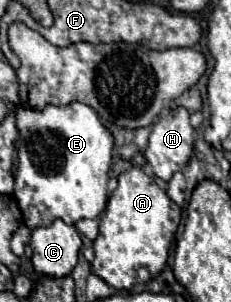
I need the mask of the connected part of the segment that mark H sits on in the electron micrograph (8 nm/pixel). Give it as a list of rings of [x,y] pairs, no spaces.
[[[175,107],[153,123],[149,145],[143,155],[153,173],[159,179],[169,181],[173,173],[185,169],[191,153],[193,127],[189,123],[189,113],[183,107]]]

